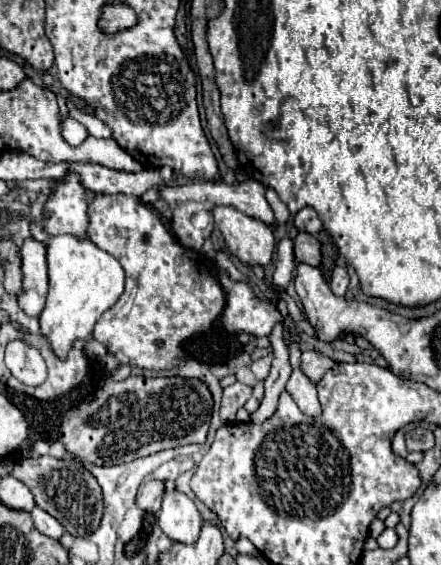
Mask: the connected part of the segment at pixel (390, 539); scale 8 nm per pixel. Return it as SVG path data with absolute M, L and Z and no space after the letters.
M384 529L382 531L382 535L376 539L378 541L378 545L382 547L382 549L390 549L390 547L394 547L396 545L396 531L394 529Z

